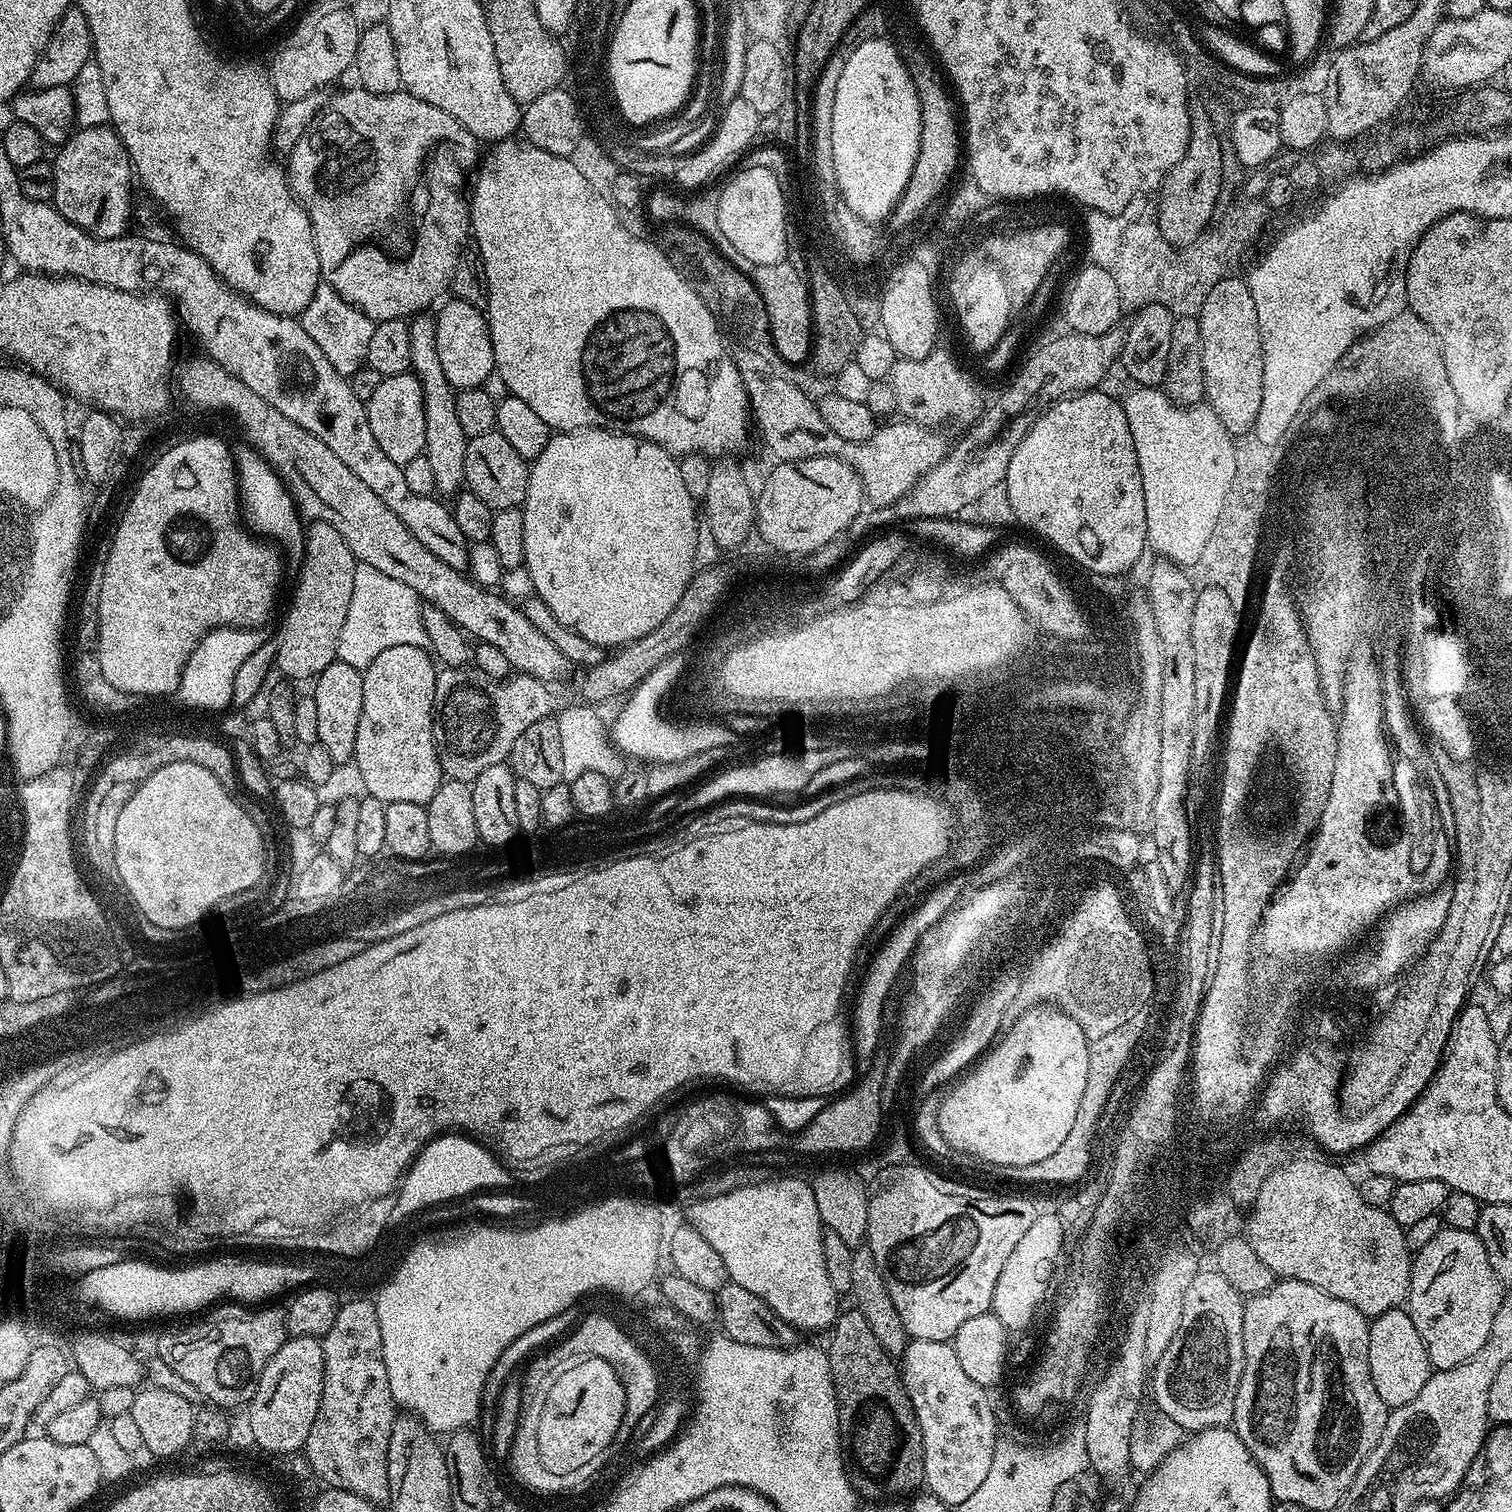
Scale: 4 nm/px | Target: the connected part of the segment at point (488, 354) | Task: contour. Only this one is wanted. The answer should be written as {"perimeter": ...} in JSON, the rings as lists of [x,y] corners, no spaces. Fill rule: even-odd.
{"perimeter":[[[455,298],[449,299],[449,304],[441,310],[440,313],[435,313],[434,319],[436,321],[436,341],[438,342],[438,362],[442,362],[442,371],[446,374],[446,382],[450,382],[452,387],[459,390],[461,388],[479,388],[486,382],[487,375],[496,370],[496,363],[494,362],[494,346],[490,338],[490,330],[488,329],[487,315],[481,309],[470,306],[466,302],[457,300]]]}

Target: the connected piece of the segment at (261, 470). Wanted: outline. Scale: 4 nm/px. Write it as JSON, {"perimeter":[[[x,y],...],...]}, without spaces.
{"perimeter":[[[240,442],[240,445],[232,448],[232,459],[236,461],[236,483],[240,485],[240,506],[247,527],[255,535],[267,538],[273,545],[279,546],[286,556],[288,551],[293,562],[303,560],[306,524],[286,485],[280,481],[262,453],[247,442]]]}

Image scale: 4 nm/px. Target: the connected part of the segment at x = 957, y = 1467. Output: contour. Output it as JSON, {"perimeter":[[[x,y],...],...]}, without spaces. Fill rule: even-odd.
{"perimeter":[[[909,1339],[904,1348],[904,1355],[899,1357],[898,1367],[904,1389],[914,1406],[918,1426],[922,1430],[922,1454],[924,1455],[924,1484],[931,1495],[943,1504],[955,1506],[966,1502],[990,1471],[990,1462],[994,1462],[994,1450],[998,1439],[996,1416],[992,1413],[992,1404],[988,1401],[989,1393],[974,1378],[962,1370],[958,1363],[958,1354],[951,1343],[942,1340]]]}

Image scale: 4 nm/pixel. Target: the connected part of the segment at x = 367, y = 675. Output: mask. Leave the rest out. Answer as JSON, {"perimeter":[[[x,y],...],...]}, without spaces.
{"perimeter":[[[390,646],[390,650],[382,650],[374,662],[370,662],[368,668],[363,669],[364,681],[362,682],[362,718],[358,718],[358,738],[356,739],[356,754],[354,765],[360,771],[360,780],[364,783],[364,792],[367,795],[384,801],[385,804],[394,802],[418,802],[427,806],[434,798],[434,794],[440,789],[442,773],[440,763],[436,757],[436,744],[432,741],[432,703],[434,702],[434,686],[436,685],[437,665],[430,655],[428,648],[418,646]]]}

